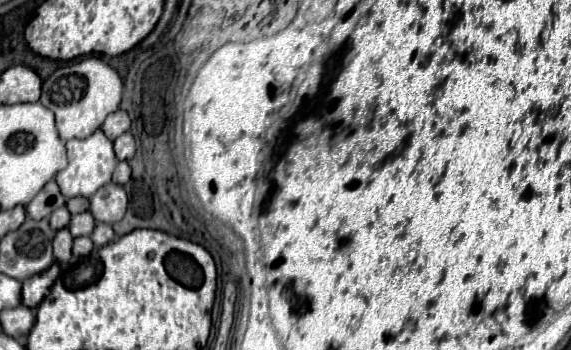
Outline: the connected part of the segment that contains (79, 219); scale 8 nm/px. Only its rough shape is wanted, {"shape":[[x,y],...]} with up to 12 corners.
{"shape":[[91,212],[75,214],[69,224],[73,236],[91,236],[95,218]]}

